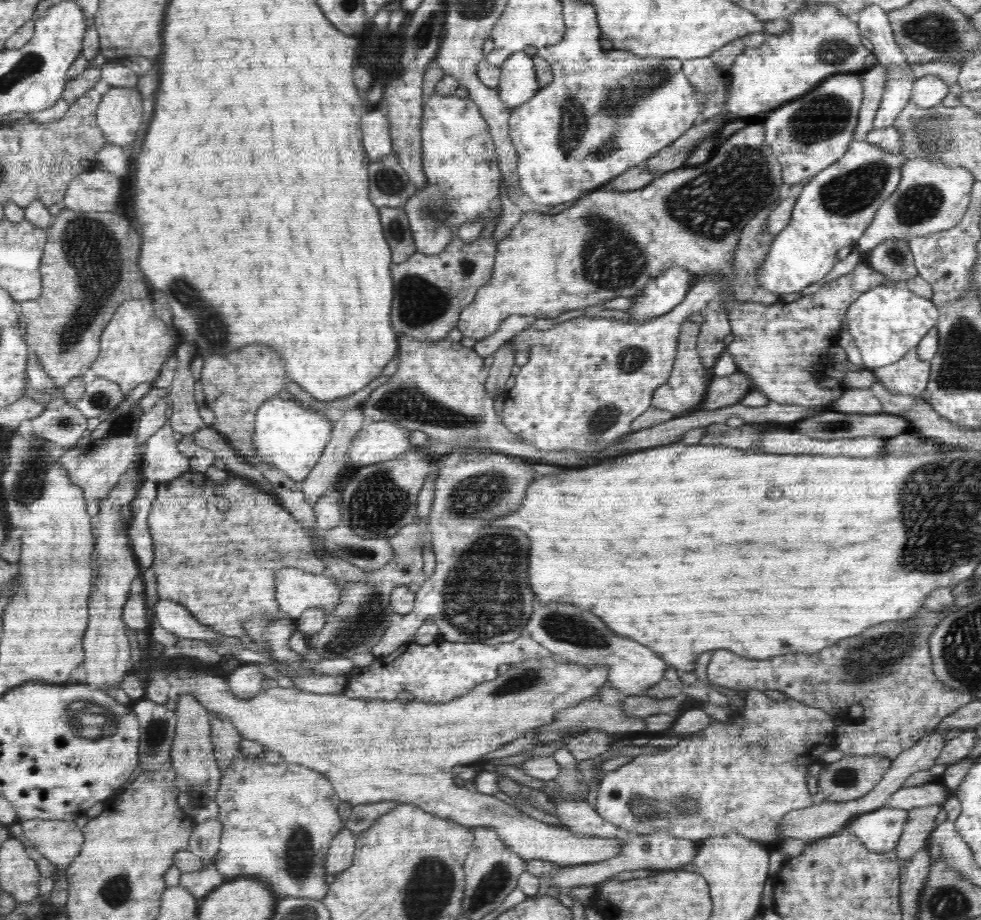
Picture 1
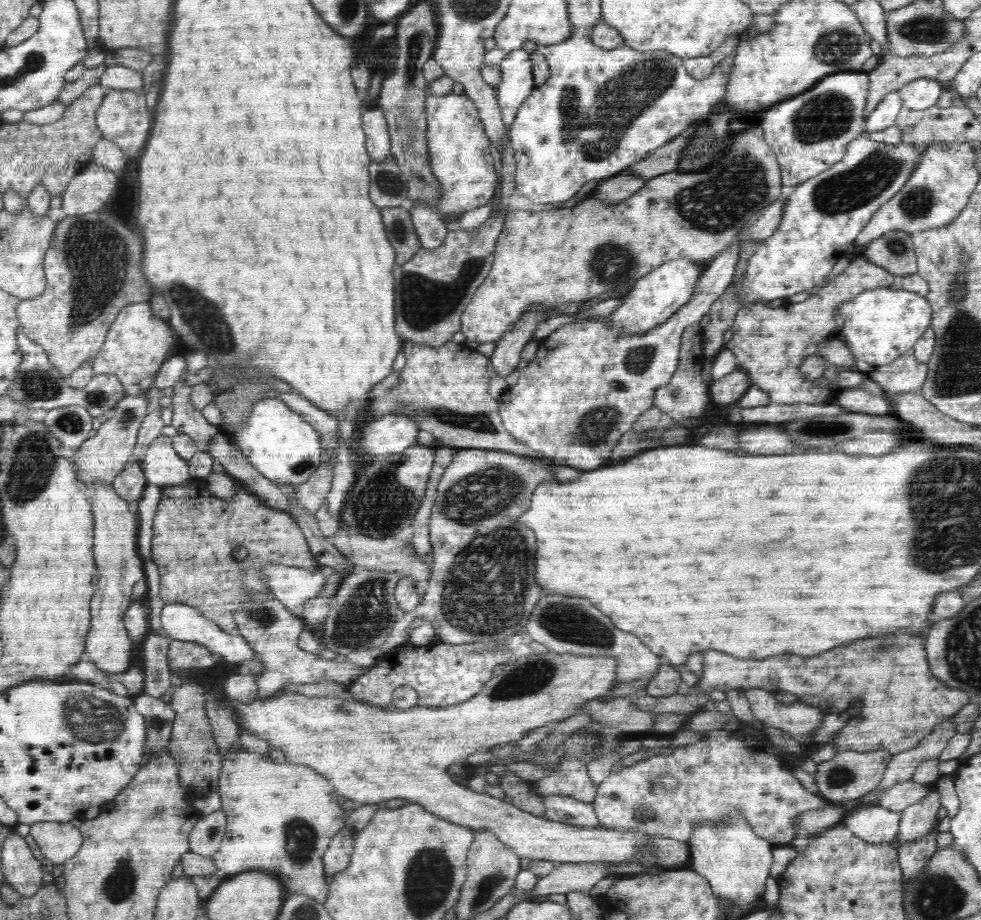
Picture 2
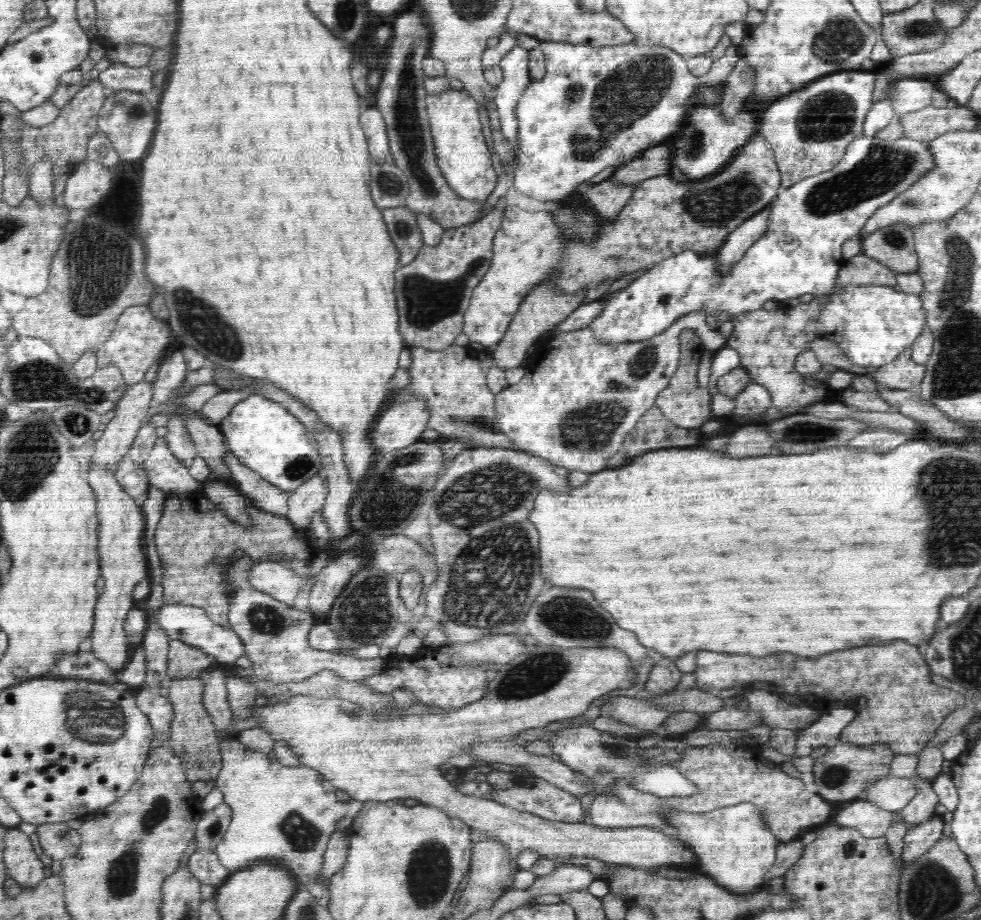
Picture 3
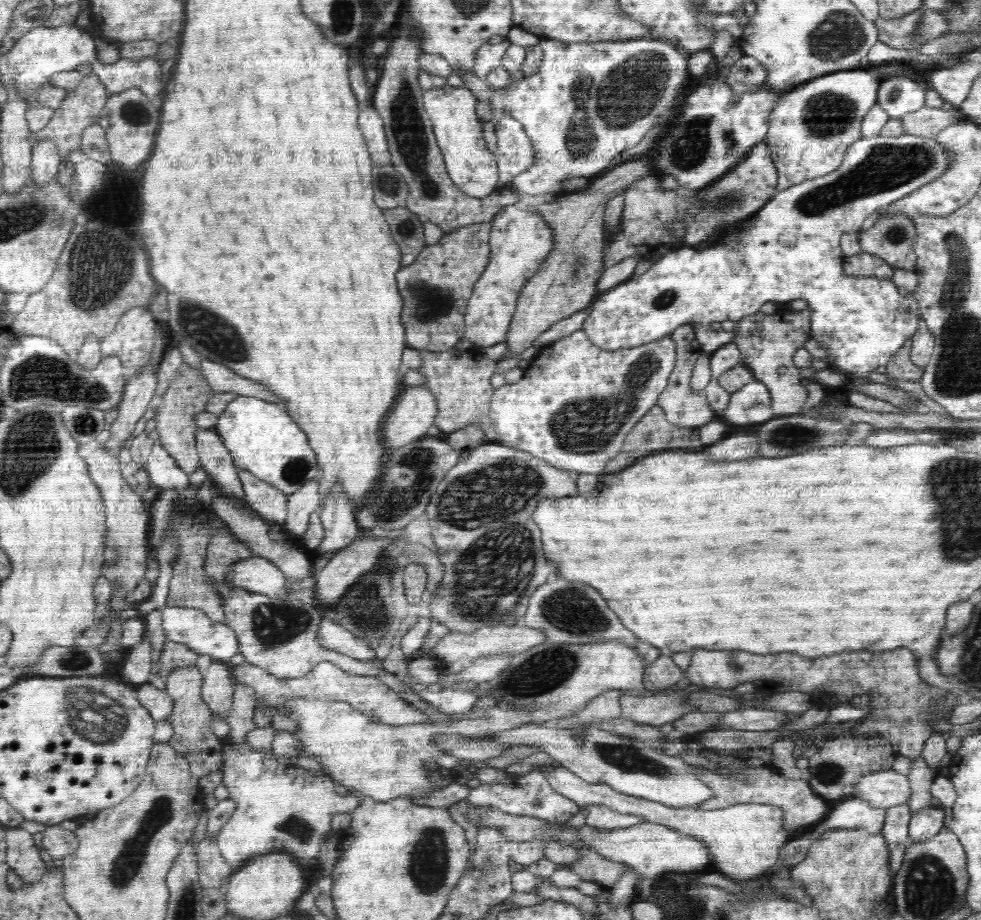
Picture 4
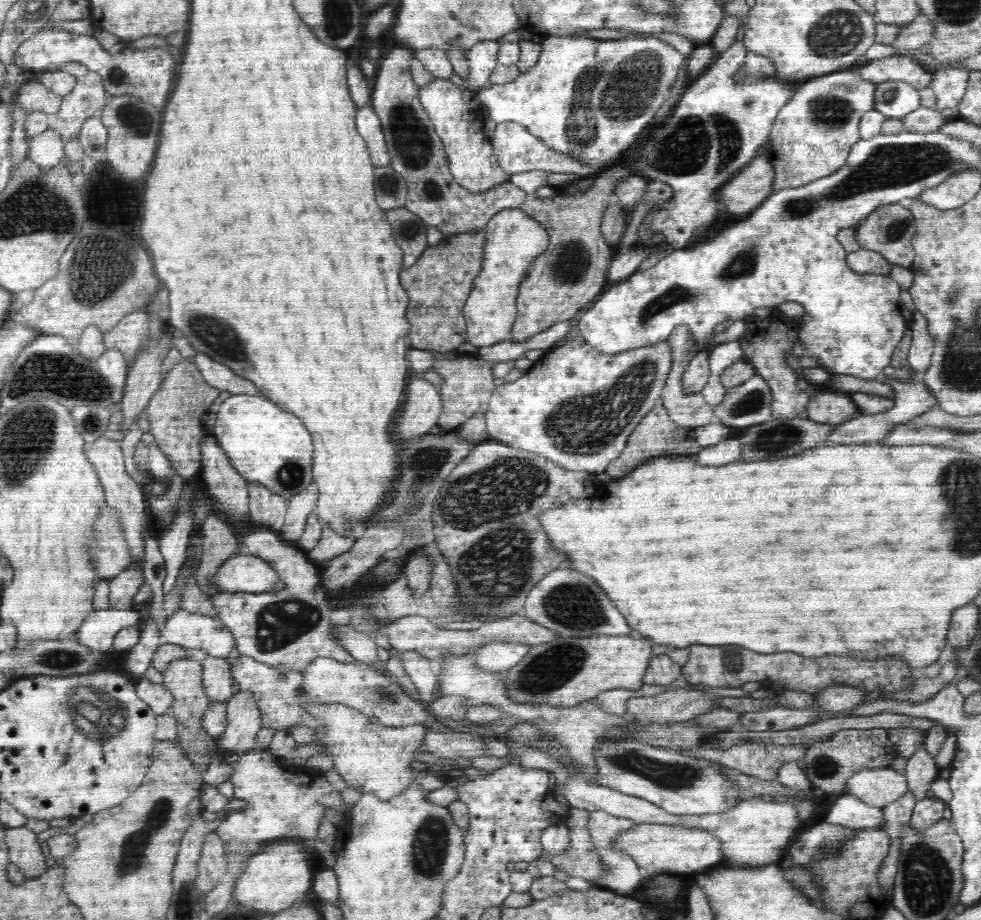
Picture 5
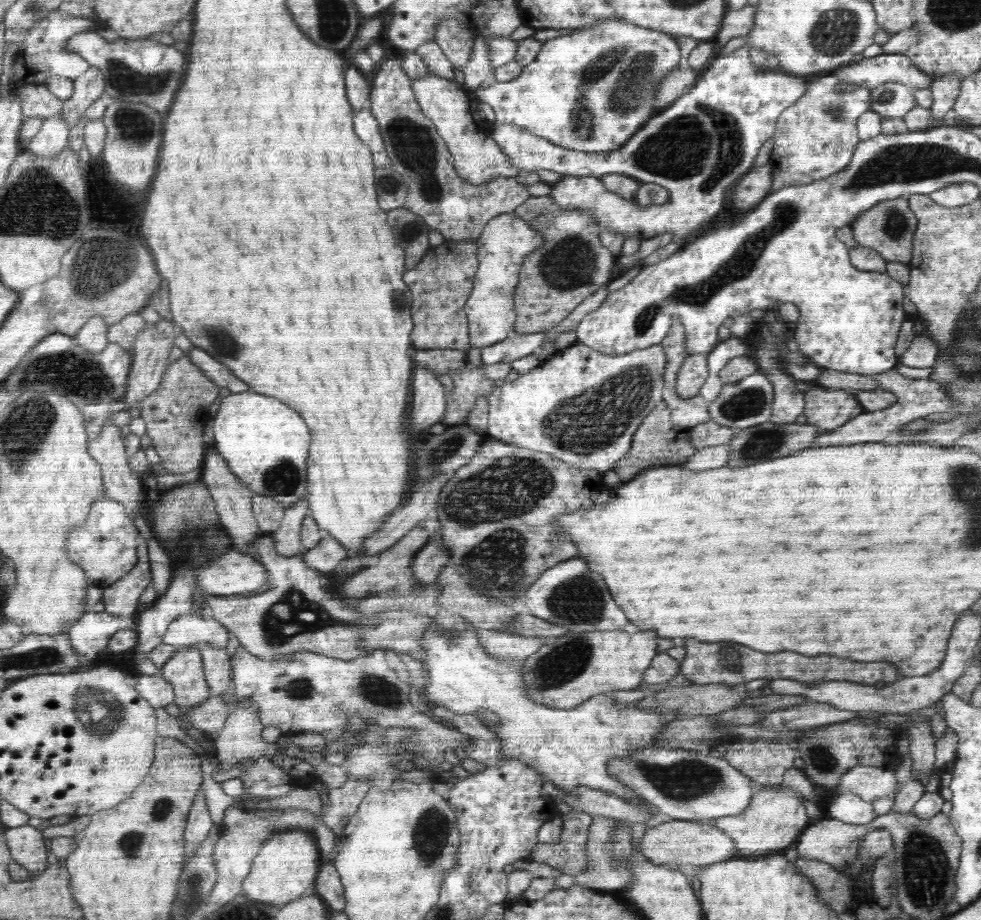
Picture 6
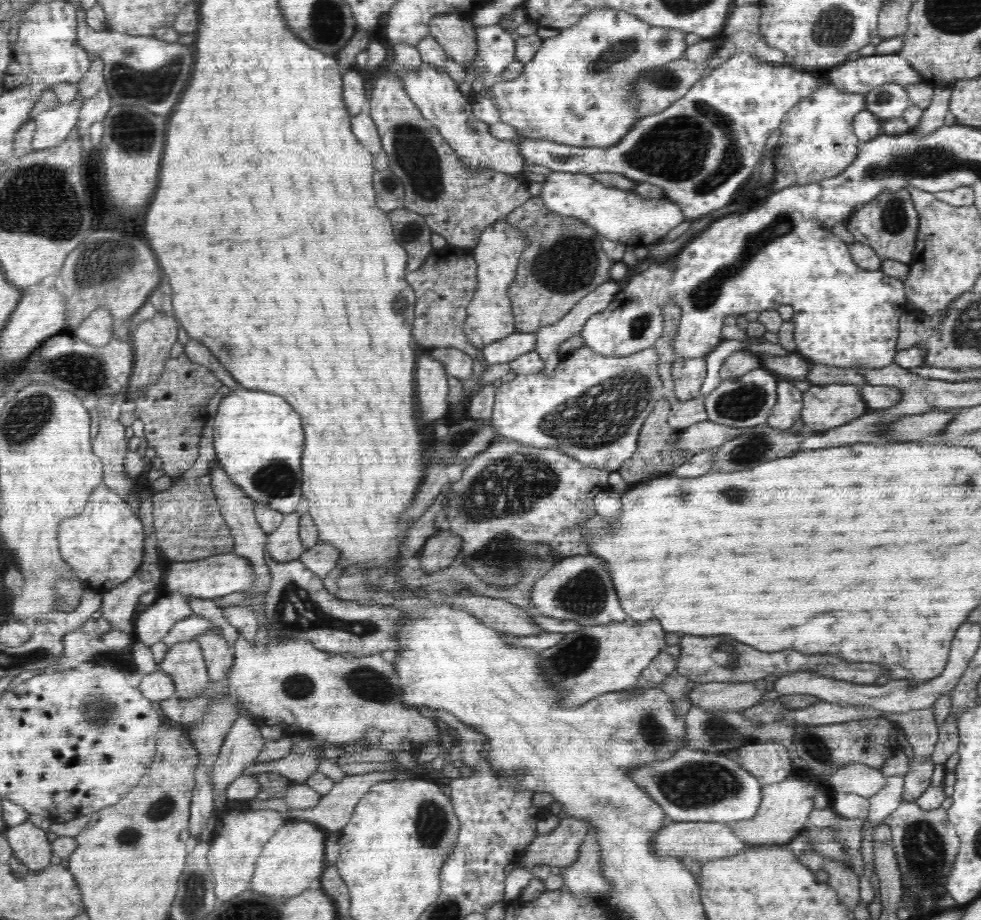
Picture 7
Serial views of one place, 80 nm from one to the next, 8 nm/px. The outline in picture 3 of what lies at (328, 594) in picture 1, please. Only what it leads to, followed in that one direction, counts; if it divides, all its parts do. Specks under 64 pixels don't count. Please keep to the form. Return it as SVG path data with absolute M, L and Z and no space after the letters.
M270 560L254 561L254 564L252 570L250 570L250 582L252 582L252 586L256 590L261 590L276 600L280 600L280 602L285 602L287 605L292 606L294 600L296 600L296 596L298 596L298 592L304 586L310 584L308 577L306 577L306 570L304 569L292 571L292 569L288 569L281 562Z

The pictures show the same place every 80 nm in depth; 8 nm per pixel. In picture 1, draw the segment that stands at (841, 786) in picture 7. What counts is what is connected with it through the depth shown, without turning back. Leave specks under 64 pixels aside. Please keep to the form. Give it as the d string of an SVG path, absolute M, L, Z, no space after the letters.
M938 780L920 786L902 786L898 791L892 794L888 800L891 807L910 810L918 806L932 806L940 804L941 806L948 800L949 796L954 794Z

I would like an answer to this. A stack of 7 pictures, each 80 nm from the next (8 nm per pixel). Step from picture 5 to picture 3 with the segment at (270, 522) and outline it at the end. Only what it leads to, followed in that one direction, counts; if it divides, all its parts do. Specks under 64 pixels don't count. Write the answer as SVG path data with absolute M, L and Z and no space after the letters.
M226 449L225 463L230 469L238 490L255 508L269 514L286 517L289 512L289 493L264 480L255 470L248 468L230 449Z

